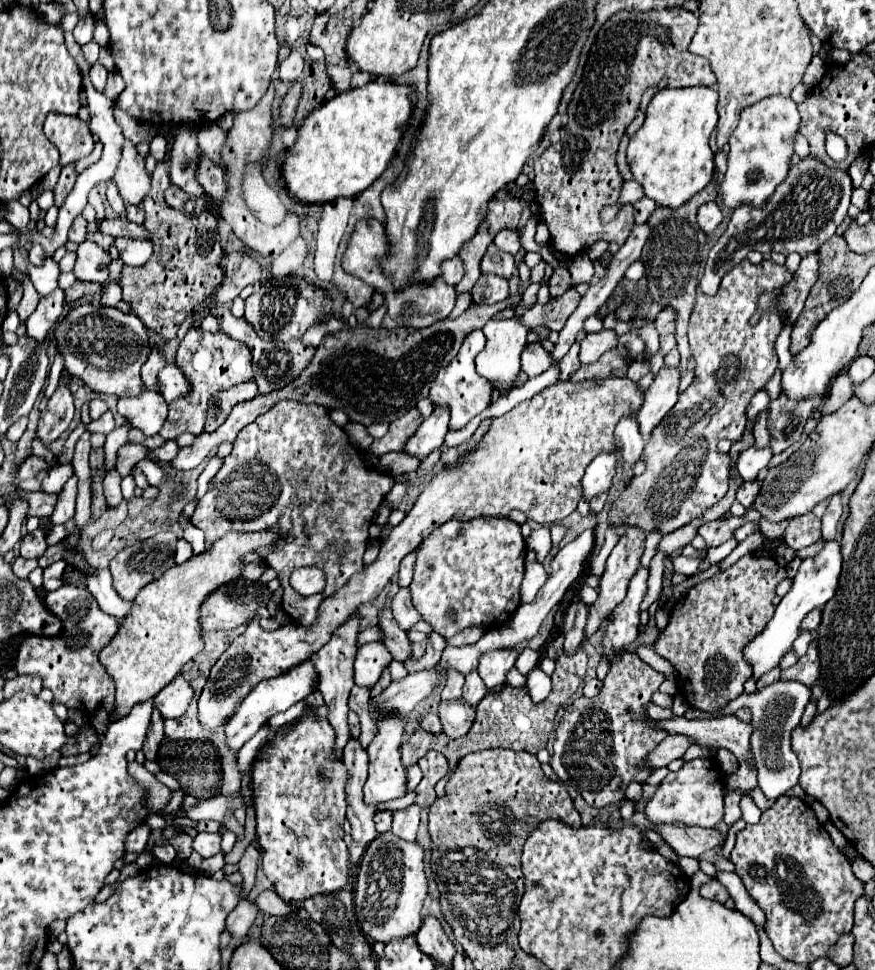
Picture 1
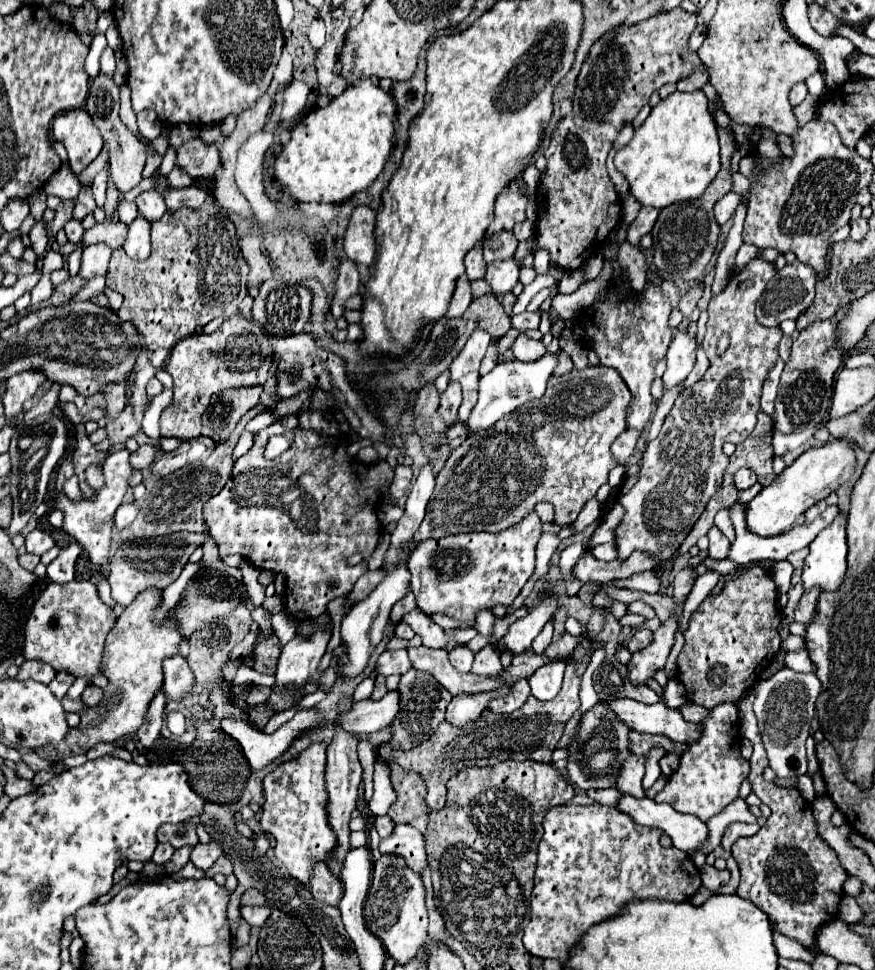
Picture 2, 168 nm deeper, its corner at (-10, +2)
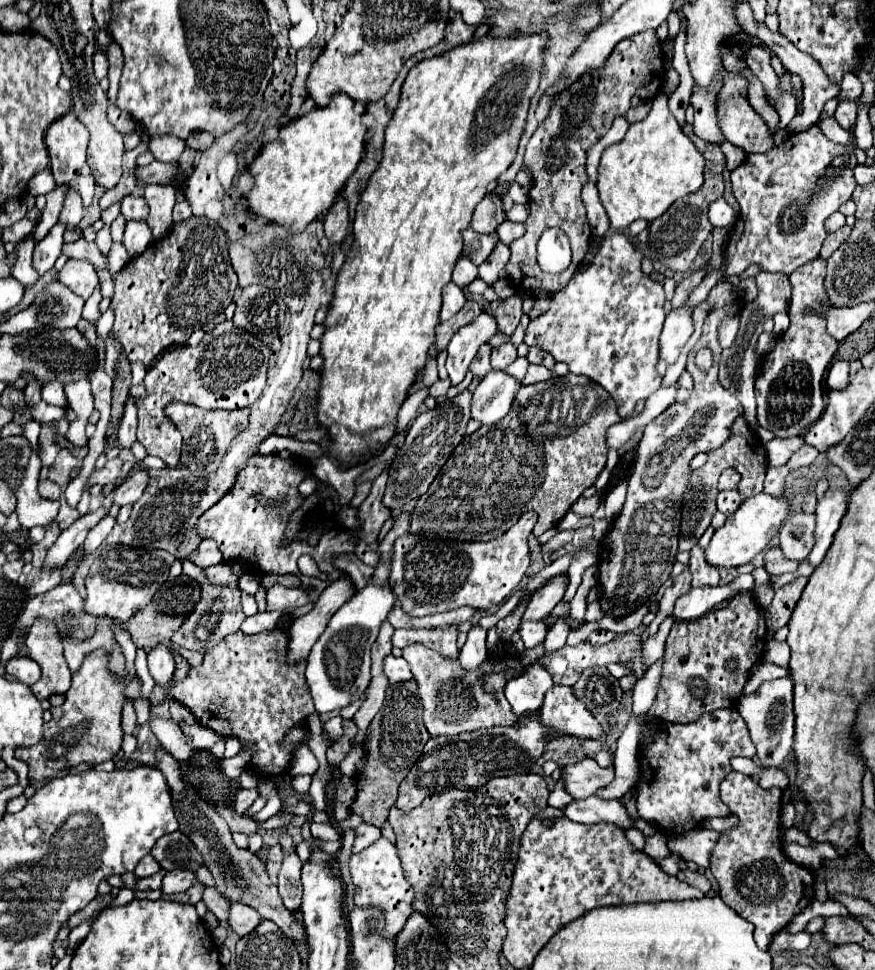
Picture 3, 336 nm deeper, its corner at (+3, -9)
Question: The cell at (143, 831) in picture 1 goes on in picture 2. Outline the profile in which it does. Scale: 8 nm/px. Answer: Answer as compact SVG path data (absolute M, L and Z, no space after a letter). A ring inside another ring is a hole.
M162 824L162 828L158 828L158 842L170 842L174 848L180 848L188 844L190 832L194 832L194 826L188 828L184 824Z

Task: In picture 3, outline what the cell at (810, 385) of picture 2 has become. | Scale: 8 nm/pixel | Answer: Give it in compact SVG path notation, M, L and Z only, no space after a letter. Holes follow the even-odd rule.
M817 257L789 275L791 303L789 303L789 329L777 337L775 347L763 357L761 373L755 381L757 395L757 421L775 437L803 435L823 413L823 375L839 347L839 343L825 329L823 307L831 307L823 287L825 259Z

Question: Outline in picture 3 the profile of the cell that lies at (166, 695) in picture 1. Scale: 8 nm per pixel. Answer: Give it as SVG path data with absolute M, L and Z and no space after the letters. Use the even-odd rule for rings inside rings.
M161 643L157 647L153 647L151 653L147 655L147 663L149 663L149 673L155 679L155 683L165 685L171 681L173 671L175 671L175 661L173 661L169 647L165 647Z

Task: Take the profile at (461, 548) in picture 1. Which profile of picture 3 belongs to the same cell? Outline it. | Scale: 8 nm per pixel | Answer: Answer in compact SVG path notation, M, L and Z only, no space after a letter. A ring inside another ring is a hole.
M527 511L521 515L521 519L501 537L491 539L487 543L483 541L463 541L463 543L443 543L433 541L427 537L419 537L413 533L407 533L399 537L393 545L393 565L389 571L389 585L395 591L395 595L401 601L401 607L411 617L425 617L433 613L451 611L463 605L469 605L473 609L491 609L501 605L521 583L527 567L529 567L529 545L527 537L533 531L533 525L537 521L535 511Z

